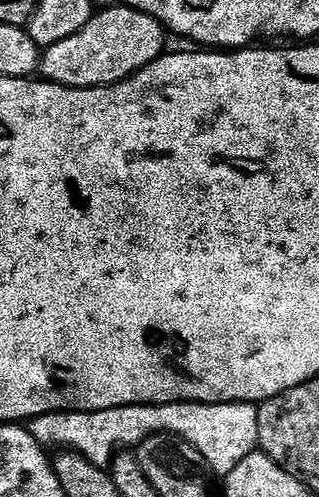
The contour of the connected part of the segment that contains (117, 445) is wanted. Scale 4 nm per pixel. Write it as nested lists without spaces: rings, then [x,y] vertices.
[[[141,403],[140,405],[128,405],[127,407],[113,407],[112,409],[104,409],[103,411],[53,411],[52,413],[44,413],[38,415],[35,419],[29,420],[28,430],[32,433],[32,437],[43,448],[58,447],[54,449],[65,449],[74,451],[78,455],[82,455],[92,465],[103,469],[109,468],[111,461],[119,451],[137,448],[138,444],[144,442],[148,437],[153,435],[174,435],[178,439],[183,439],[188,445],[192,445],[206,459],[206,467],[211,472],[214,471],[219,477],[225,477],[232,473],[232,469],[236,469],[236,465],[240,465],[240,461],[244,461],[244,457],[248,457],[252,452],[259,450],[258,438],[260,437],[260,421],[258,420],[258,407],[253,403]]]

